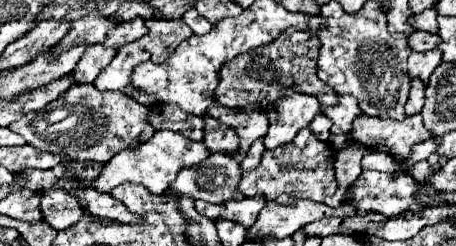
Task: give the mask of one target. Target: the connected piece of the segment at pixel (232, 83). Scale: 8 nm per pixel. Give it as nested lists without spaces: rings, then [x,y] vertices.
[[[315,16],[307,28],[287,28],[277,40],[273,40],[267,46],[253,48],[251,52],[239,54],[235,60],[227,62],[219,72],[219,86],[215,92],[215,100],[219,100],[223,106],[239,108],[239,110],[265,110],[267,104],[273,104],[279,100],[279,92],[283,88],[299,88],[299,92],[307,92],[309,96],[315,96],[321,106],[335,104],[337,94],[327,88],[317,78],[317,56],[319,56],[319,28],[327,24],[327,18]]]

